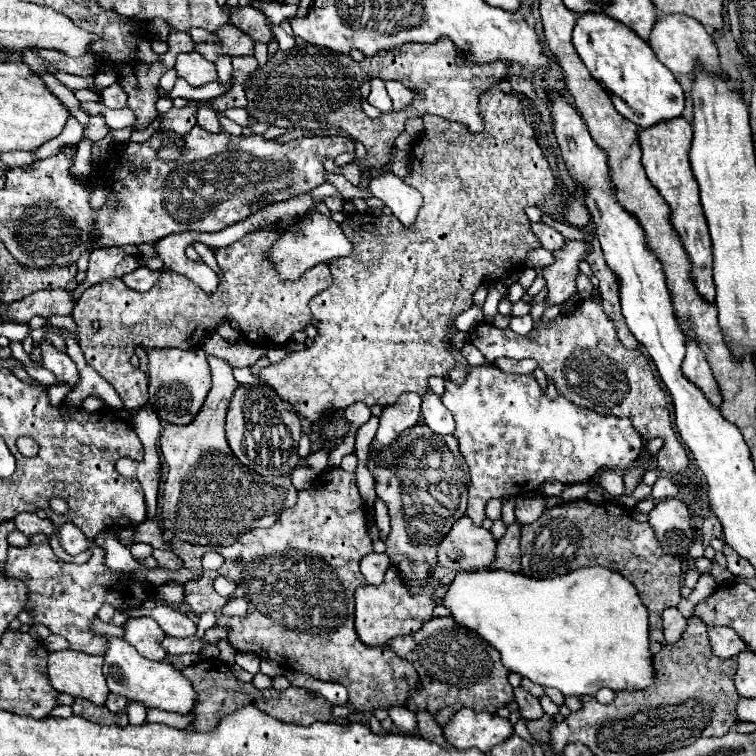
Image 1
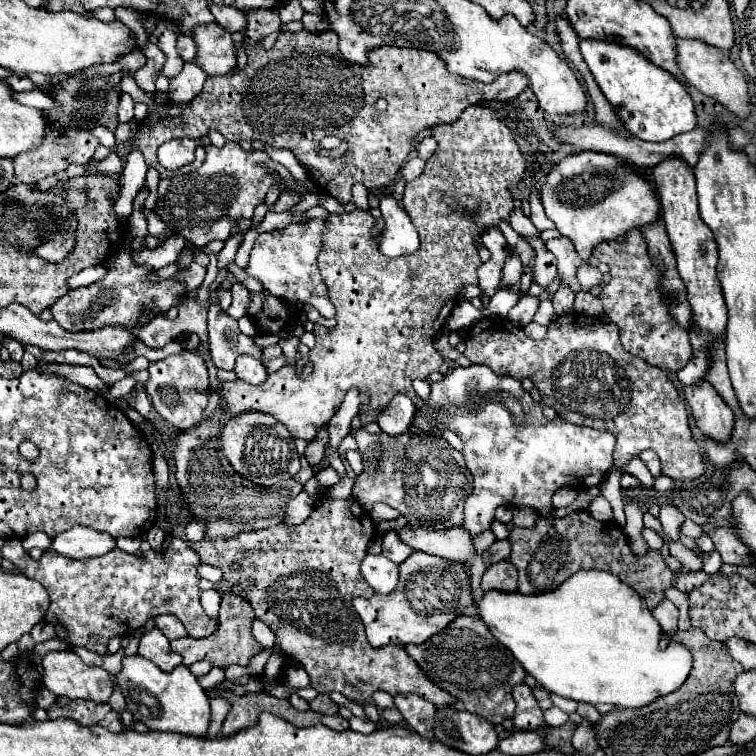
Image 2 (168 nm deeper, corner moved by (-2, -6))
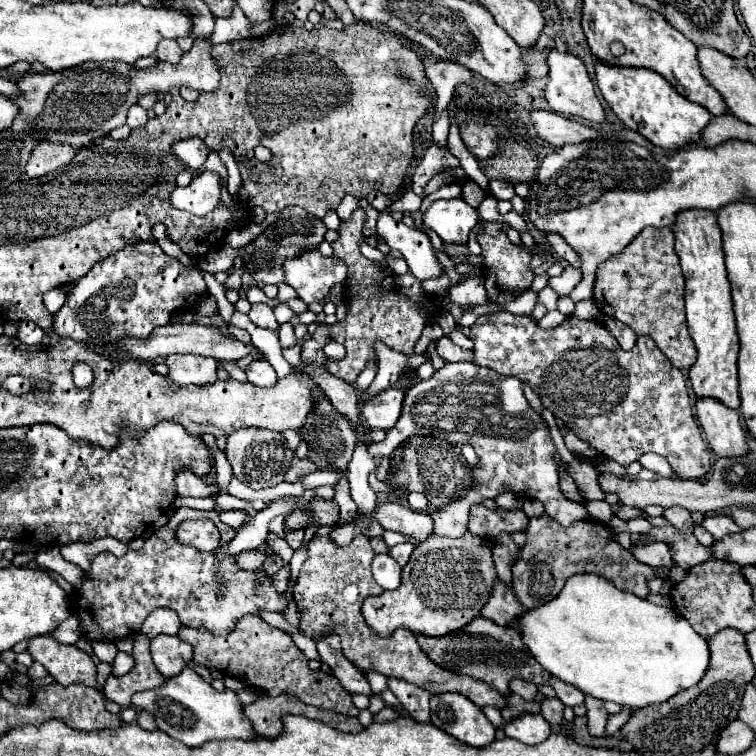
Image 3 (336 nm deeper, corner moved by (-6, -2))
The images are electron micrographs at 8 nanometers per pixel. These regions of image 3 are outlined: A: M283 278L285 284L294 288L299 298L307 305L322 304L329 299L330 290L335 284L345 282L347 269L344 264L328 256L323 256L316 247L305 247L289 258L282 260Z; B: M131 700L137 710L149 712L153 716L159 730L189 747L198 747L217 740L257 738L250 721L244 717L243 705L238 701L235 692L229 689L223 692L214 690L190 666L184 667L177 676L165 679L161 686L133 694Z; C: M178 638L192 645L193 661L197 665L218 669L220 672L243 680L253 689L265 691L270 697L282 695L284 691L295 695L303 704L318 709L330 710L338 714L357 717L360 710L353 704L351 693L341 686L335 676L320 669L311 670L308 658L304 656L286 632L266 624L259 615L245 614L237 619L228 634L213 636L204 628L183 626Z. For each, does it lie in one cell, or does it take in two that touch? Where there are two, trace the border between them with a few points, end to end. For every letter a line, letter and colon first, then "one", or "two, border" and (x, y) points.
A: one
B: one
C: one

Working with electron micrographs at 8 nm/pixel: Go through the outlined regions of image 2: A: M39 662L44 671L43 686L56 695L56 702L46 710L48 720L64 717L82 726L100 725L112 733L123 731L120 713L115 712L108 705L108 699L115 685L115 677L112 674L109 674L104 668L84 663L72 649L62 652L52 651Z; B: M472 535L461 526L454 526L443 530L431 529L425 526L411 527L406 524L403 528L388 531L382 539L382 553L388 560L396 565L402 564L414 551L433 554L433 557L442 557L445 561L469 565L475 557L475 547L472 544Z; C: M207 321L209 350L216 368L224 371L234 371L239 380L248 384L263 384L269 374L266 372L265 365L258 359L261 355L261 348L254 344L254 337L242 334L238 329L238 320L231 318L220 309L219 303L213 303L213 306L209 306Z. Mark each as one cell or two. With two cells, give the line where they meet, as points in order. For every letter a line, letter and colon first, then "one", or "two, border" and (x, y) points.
A: two, border (56, 697), (63, 695), (69, 699), (83, 698), (97, 703), (107, 703)
B: two, border (395, 531), (401, 541), (415, 550)
C: two, border (257, 359), (249, 354), (242, 354), (234, 362), (234, 370)

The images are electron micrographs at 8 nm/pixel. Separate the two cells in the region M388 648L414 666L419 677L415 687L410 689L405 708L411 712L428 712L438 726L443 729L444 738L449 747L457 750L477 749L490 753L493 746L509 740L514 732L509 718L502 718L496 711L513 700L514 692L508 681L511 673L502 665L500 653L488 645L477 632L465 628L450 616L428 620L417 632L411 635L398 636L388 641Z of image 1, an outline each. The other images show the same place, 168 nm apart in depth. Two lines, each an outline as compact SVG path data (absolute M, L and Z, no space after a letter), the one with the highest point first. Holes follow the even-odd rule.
M451 615L433 617L414 634L388 641L388 648L410 662L419 677L417 685L410 689L405 708L414 713L428 712L442 729L458 710L471 708L495 714L514 698L508 681L511 672L502 665L500 653L477 632L455 622Z
M471 708L458 710L443 733L449 747L457 750L477 749L487 754L493 746L506 742L515 734L509 718L485 711L475 712Z

